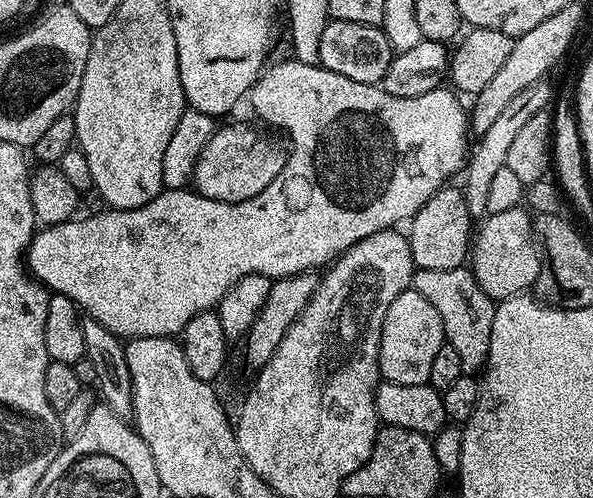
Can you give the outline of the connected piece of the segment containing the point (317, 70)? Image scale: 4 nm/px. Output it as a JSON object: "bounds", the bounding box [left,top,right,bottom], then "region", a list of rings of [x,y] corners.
{"bounds":[27,59,471,340],"region":[[[285,59],[282,63],[266,66],[262,70],[261,77],[252,91],[247,96],[247,103],[253,106],[253,111],[265,123],[273,127],[285,127],[289,139],[293,142],[287,151],[287,158],[283,165],[283,173],[263,189],[255,197],[238,203],[227,201],[215,201],[197,194],[192,189],[165,189],[162,190],[155,201],[143,205],[139,209],[127,209],[115,211],[101,209],[98,215],[89,215],[86,219],[74,217],[66,223],[60,223],[54,227],[42,226],[34,234],[29,243],[27,252],[27,270],[38,283],[41,283],[50,292],[58,295],[66,295],[71,302],[88,318],[99,321],[99,325],[111,329],[111,333],[121,336],[122,340],[138,339],[139,337],[177,337],[195,317],[204,311],[212,311],[221,298],[243,277],[248,275],[262,275],[269,280],[282,279],[288,275],[302,275],[305,271],[313,271],[317,267],[324,268],[332,264],[337,256],[344,255],[351,245],[363,241],[363,237],[371,237],[371,233],[379,233],[396,228],[397,223],[412,220],[427,201],[442,187],[450,182],[452,175],[460,176],[467,162],[467,156],[471,150],[471,119],[461,108],[462,100],[448,86],[442,85],[431,89],[431,93],[423,93],[420,97],[391,97],[380,85],[364,83],[363,81],[351,81],[351,77],[343,77],[339,73],[331,73],[327,68],[316,62],[300,63],[297,59]]]}

